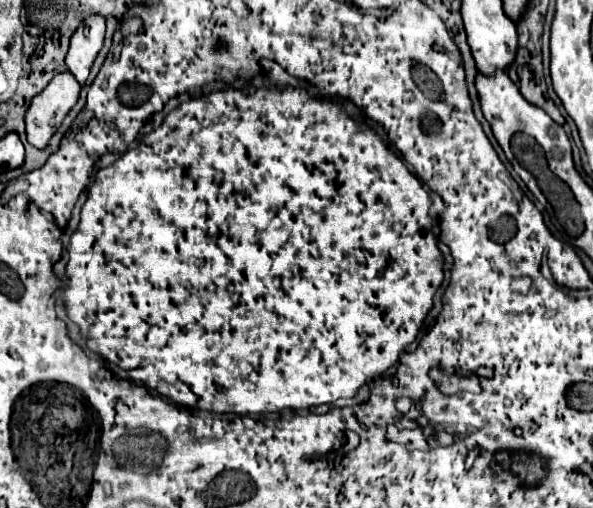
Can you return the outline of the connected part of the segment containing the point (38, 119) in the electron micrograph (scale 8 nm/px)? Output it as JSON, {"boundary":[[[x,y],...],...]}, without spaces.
{"boundary":[[[70,72],[58,74],[46,90],[42,90],[26,112],[26,134],[34,148],[46,148],[54,132],[60,128],[66,114],[74,108],[80,96],[80,84]]]}

